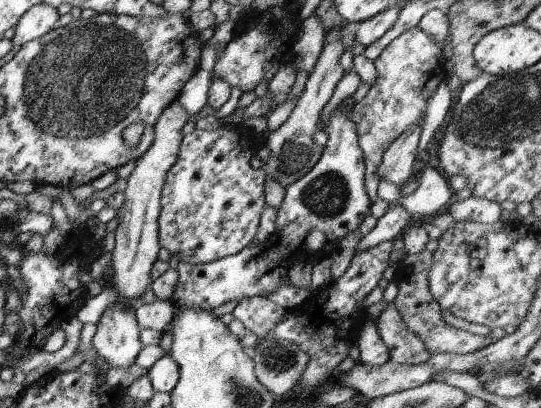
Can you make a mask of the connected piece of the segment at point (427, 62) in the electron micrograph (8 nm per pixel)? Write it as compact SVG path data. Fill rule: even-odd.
M418 27L404 31L377 59L373 59L376 73L374 83L369 86L366 95L351 107L349 116L356 129L356 143L362 152L364 185L371 203L378 199L376 186L379 176L376 175L376 169L381 155L406 129L422 125L426 101L432 97L440 81L447 76L441 50L441 46Z

